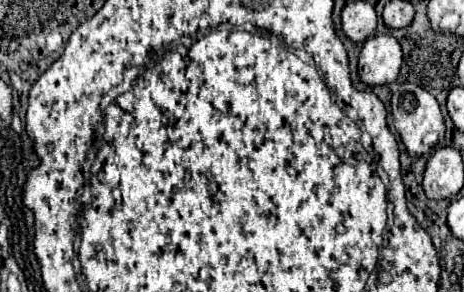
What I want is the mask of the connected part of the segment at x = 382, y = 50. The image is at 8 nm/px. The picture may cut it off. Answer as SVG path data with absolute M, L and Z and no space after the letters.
M375 35L363 43L359 55L359 77L367 85L389 85L397 79L403 51L393 35Z

